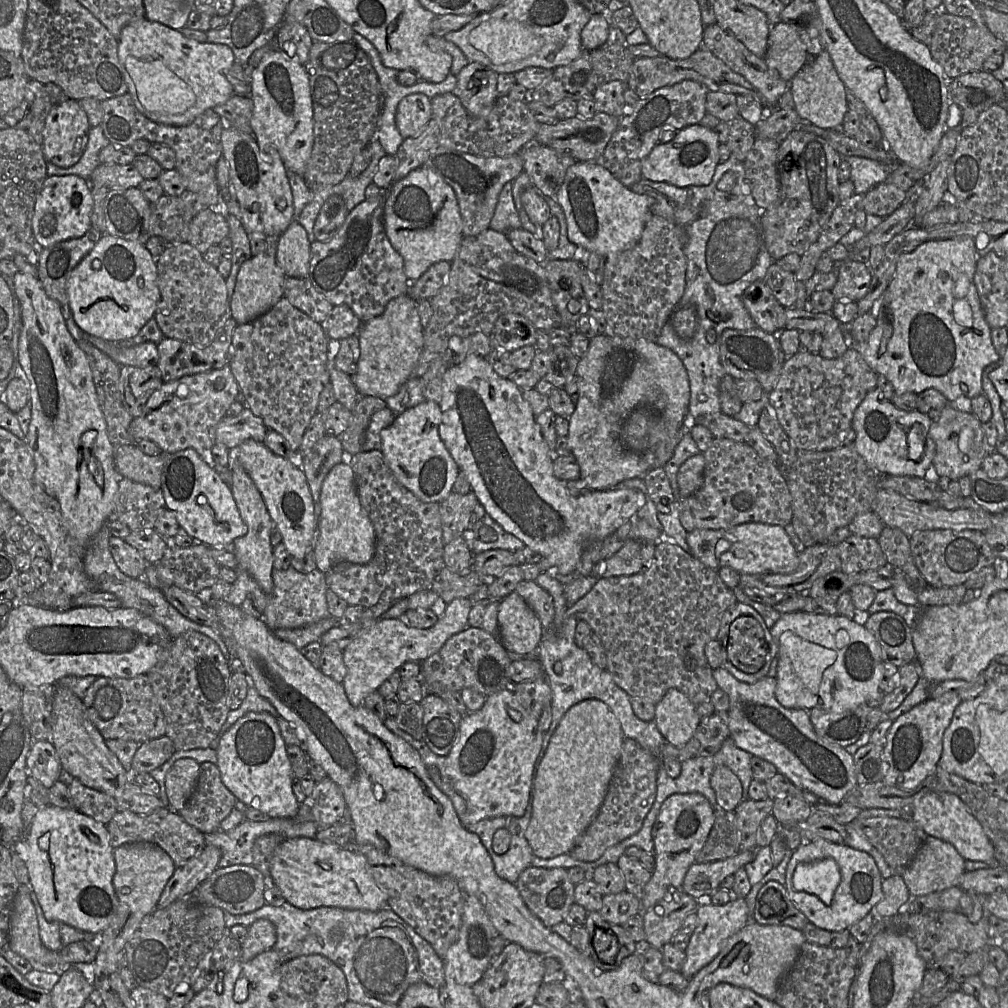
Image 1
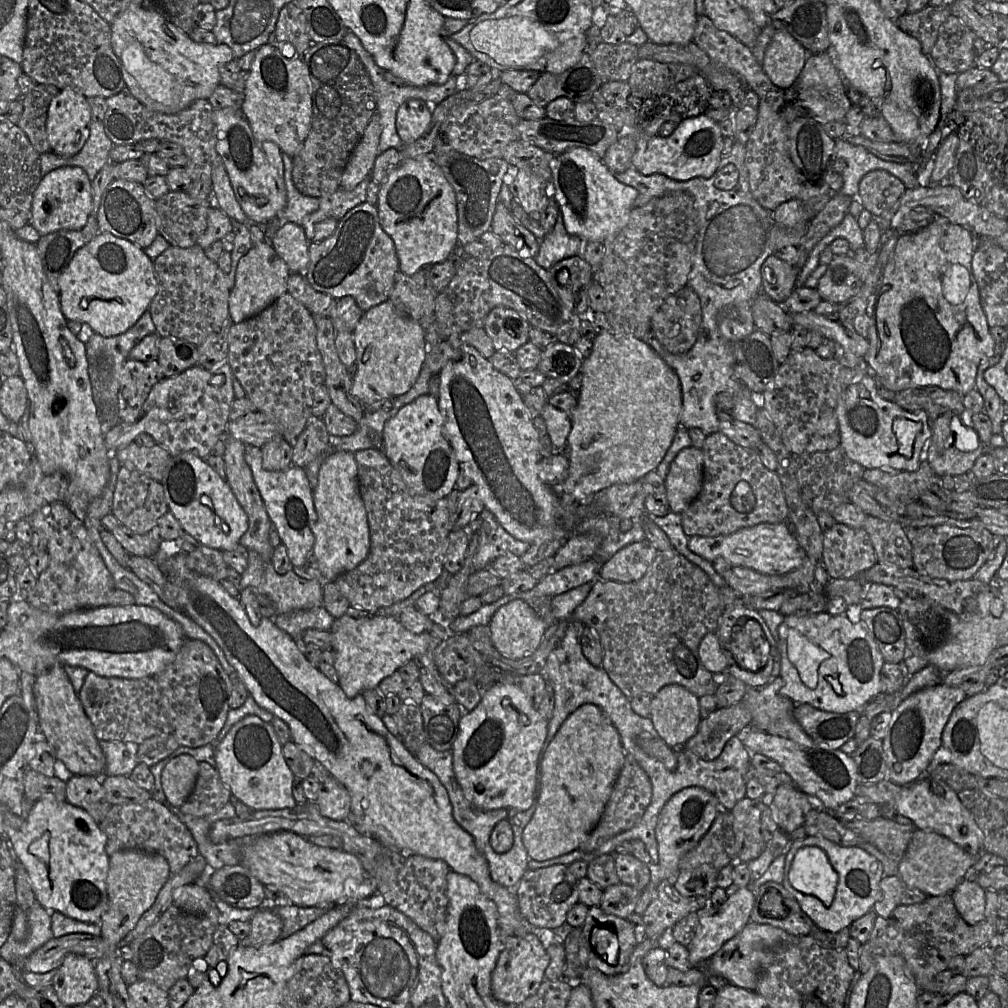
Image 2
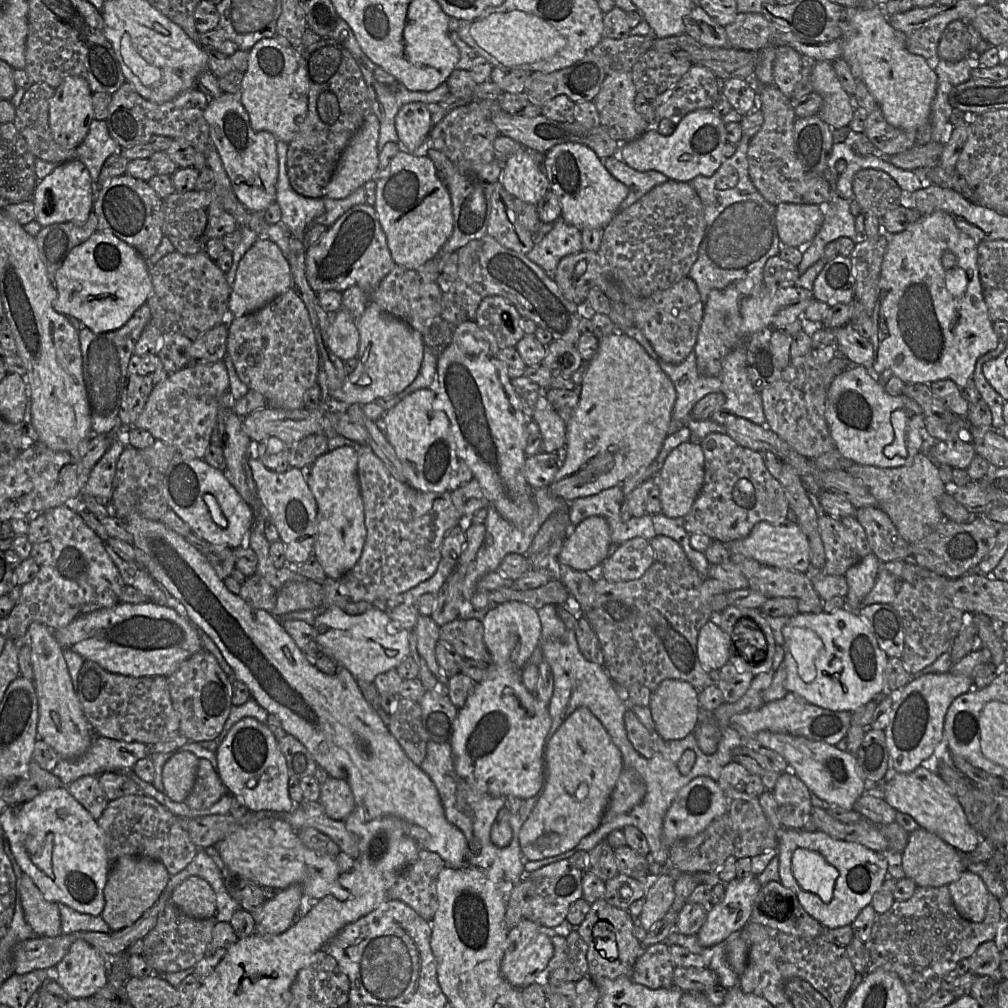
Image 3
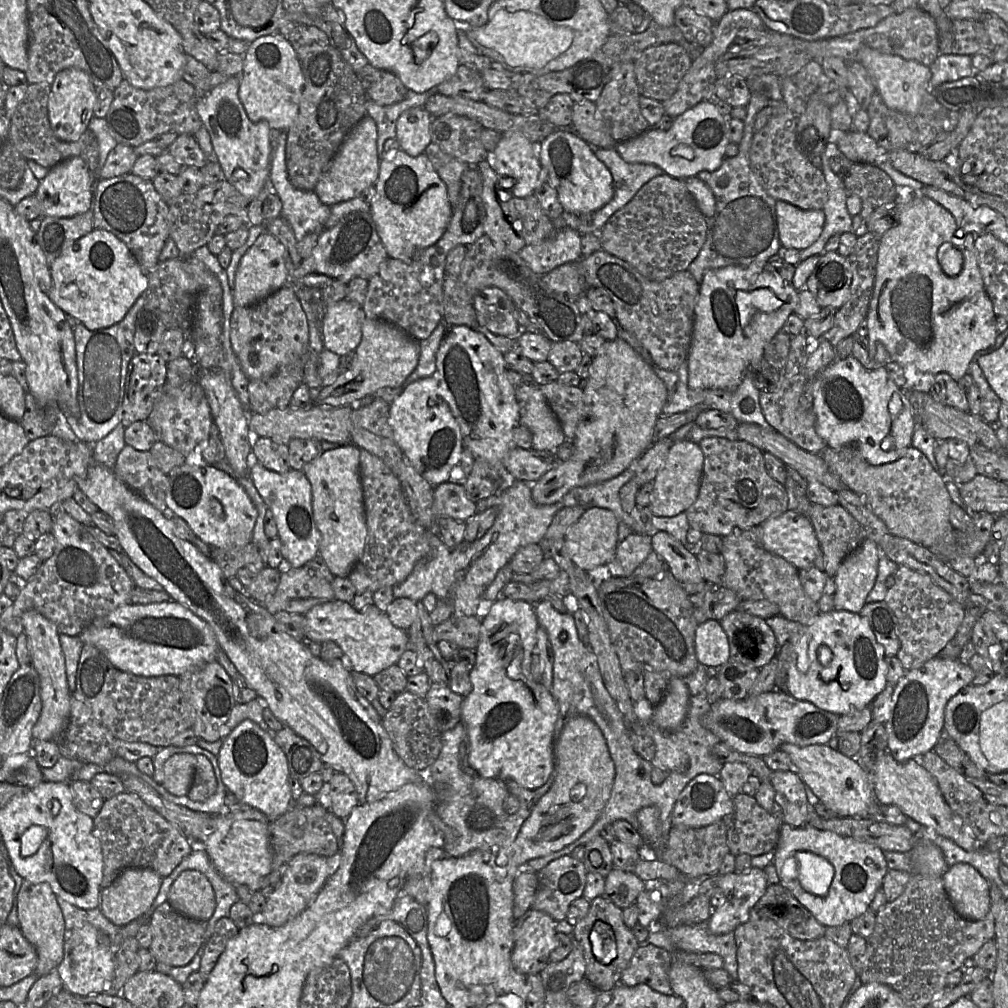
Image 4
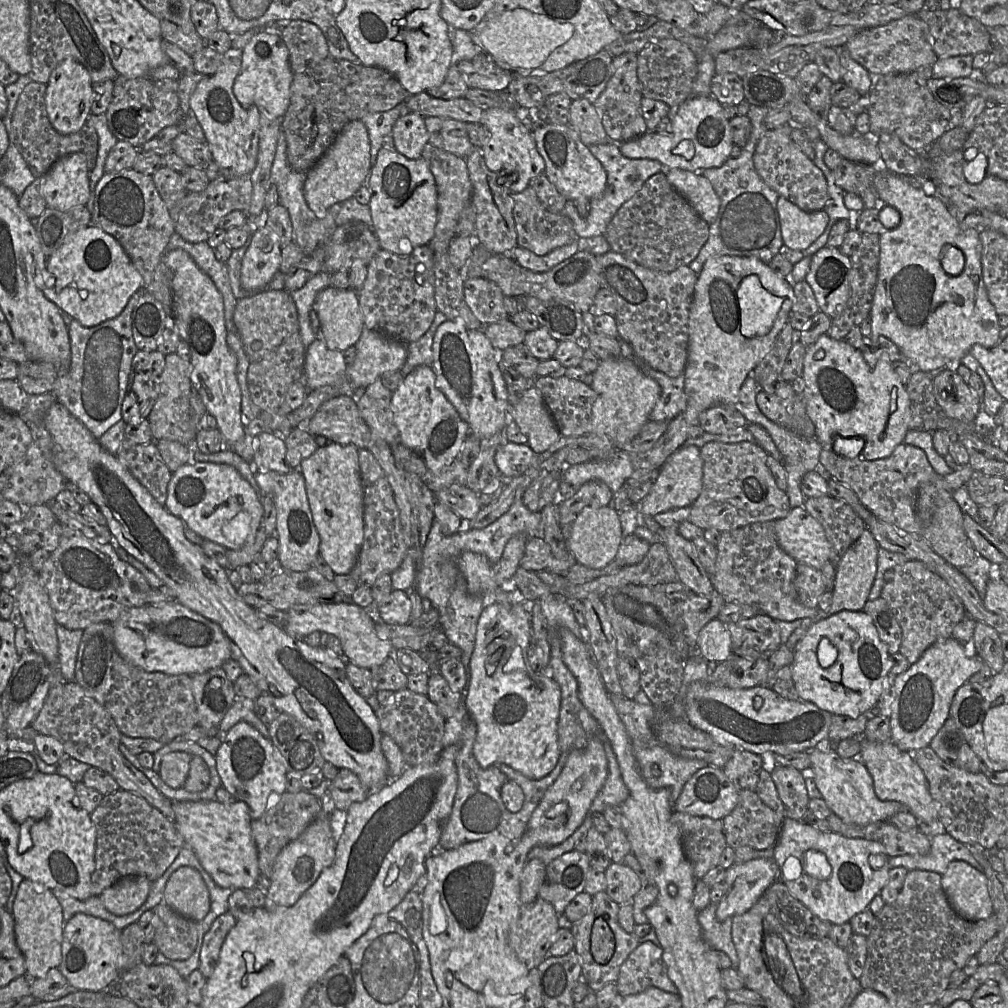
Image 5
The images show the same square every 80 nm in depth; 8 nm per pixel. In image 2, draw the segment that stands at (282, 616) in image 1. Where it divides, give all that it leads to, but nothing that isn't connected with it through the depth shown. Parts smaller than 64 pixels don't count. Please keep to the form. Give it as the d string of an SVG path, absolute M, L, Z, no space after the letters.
M253 550L248 551L248 566L241 574L241 581L238 585L240 592L249 586L257 588L261 593L270 597L277 614L323 606L323 582L321 580L302 578L293 570L280 575L275 571L271 560L264 560Z

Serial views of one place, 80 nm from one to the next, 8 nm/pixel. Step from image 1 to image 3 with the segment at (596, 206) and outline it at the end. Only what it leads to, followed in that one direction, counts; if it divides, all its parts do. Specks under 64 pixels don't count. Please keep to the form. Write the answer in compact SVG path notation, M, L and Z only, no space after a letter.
M580 143L555 145L544 154L542 166L549 181L549 190L558 197L562 218L579 230L603 229L614 218L629 193L629 188L608 172L597 154Z

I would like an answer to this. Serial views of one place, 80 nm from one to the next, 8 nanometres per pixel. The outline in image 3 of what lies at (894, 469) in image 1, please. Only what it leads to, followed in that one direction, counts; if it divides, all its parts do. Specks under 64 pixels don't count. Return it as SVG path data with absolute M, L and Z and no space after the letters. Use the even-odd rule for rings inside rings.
M850 365L834 378L827 392L825 419L830 435L835 442L835 449L846 459L860 465L879 468L896 468L909 465L912 463L914 456L920 452L926 437L924 416L917 403L902 394L894 396L888 394L883 386L877 380L873 379L868 374L866 368L861 365ZM895 410L904 411L908 419L906 434L907 457L900 455L886 457L883 452L884 447L891 444L894 440L894 431L890 417Z

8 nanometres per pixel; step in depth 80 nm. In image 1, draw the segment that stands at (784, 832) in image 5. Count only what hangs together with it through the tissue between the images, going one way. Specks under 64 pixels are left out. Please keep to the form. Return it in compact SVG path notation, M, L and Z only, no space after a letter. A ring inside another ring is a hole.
M825 839L804 841L792 852L792 857L786 868L786 890L796 907L815 926L833 932L840 932L864 918L873 907L883 898L882 876L876 861L868 853L854 849L845 844L838 844ZM825 858L832 858L837 863L841 880L837 886L830 905L825 905L816 895L802 893L796 890L792 884L792 877L799 863L810 863Z

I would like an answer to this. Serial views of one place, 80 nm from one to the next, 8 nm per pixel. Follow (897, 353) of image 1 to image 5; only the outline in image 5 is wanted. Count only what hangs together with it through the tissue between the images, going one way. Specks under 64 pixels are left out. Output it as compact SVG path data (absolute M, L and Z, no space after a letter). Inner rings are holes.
M881 163L878 165L878 173L875 175L874 177L874 189L875 189L875 193L876 196L878 198L879 203L883 204L883 205L889 205L894 207L900 214L900 222L899 224L891 229L888 230L886 232L884 232L883 234L880 235L880 252L879 252L879 264L878 264L878 275L877 275L877 282L876 282L876 286L875 286L875 290L874 290L874 294L873 294L873 300L872 300L872 306L871 306L871 310L870 310L870 314L869 314L869 319L870 319L870 324L871 324L871 334L870 334L870 339L871 340L876 340L879 336L884 336L888 339L890 339L894 344L896 344L904 353L904 355L907 357L907 359L909 361L911 361L910 364L914 364L916 366L916 368L918 370L924 371L924 372L928 372L928 373L936 373L942 369L945 368L954 368L955 366L957 366L959 363L962 363L963 358L968 354L970 348L975 345L975 344L979 344L982 345L984 347L993 347L995 345L997 345L999 343L999 334L1000 334L1000 330L1001 327L998 323L998 314L996 313L996 310L994 308L994 306L992 305L992 303L990 302L988 295L987 295L987 291L985 288L985 284L984 284L984 280L983 280L983 275L982 275L982 263L981 263L981 243L980 243L980 237L979 237L979 231L973 229L973 228L966 228L963 229L960 224L958 223L958 221L949 213L946 204L944 201L942 201L942 199L940 199L938 196L935 196L935 194L933 193L933 191L931 189L928 189L928 183L923 183L922 181L919 181L918 183L911 183L908 180L906 180L905 178L914 178L914 177L909 177L909 176L899 176L896 175L888 170L886 170ZM945 244L950 244L953 245L957 248L959 248L965 257L965 265L963 268L963 271L956 275L956 276L950 276L948 275L942 268L941 266L941 262L940 262L940 250L943 247L943 245Z

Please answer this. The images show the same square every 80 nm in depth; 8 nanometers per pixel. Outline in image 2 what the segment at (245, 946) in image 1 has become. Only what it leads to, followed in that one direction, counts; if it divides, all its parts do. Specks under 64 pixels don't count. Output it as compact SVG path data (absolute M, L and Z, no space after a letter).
M259 909L251 919L250 924L250 933L241 942L243 945L259 947L272 944L280 939L283 923L272 909Z

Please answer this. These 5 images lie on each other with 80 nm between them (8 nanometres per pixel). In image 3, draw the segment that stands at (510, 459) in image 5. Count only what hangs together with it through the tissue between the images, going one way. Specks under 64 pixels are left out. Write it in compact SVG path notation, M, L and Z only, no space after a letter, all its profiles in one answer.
M541 451L528 456L524 463L524 476L532 488L548 487L562 463L556 452Z

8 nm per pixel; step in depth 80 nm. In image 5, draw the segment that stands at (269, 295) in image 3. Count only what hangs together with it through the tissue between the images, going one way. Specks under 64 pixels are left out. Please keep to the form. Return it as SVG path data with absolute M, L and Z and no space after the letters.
M269 227L258 228L243 257L240 283L249 294L267 290L267 286L279 272L281 245L279 236Z

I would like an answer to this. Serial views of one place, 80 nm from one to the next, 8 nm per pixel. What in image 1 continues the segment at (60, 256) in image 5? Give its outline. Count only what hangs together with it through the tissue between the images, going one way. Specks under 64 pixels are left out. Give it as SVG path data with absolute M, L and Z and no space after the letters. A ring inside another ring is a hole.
M103 234L93 249L71 271L66 283L68 295L67 310L76 324L85 333L110 342L133 338L141 328L154 318L160 301L156 259L144 244L112 235ZM94 260L101 262L99 269L93 269Z

